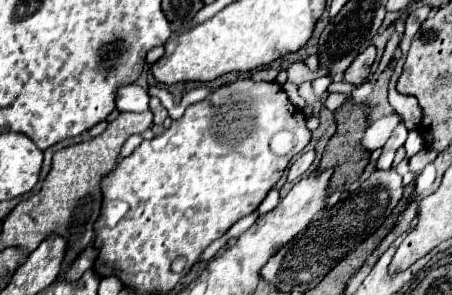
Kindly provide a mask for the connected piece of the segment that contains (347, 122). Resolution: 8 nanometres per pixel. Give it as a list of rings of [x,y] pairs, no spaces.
[[[347,100],[339,110],[335,110],[335,122],[337,122],[337,132],[333,134],[333,138],[327,142],[325,146],[325,152],[323,152],[323,158],[319,162],[319,168],[317,172],[325,172],[325,170],[333,170],[333,176],[331,176],[331,182],[327,186],[327,192],[345,192],[345,188],[349,188],[351,182],[355,182],[365,166],[367,166],[367,158],[369,158],[369,152],[367,150],[361,150],[359,142],[361,142],[361,134],[365,132],[365,126],[367,126],[367,106],[355,106],[351,104],[351,100]]]

